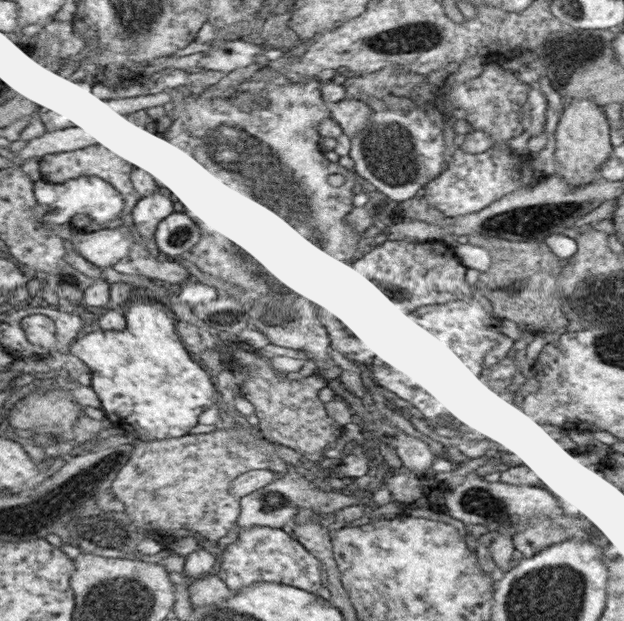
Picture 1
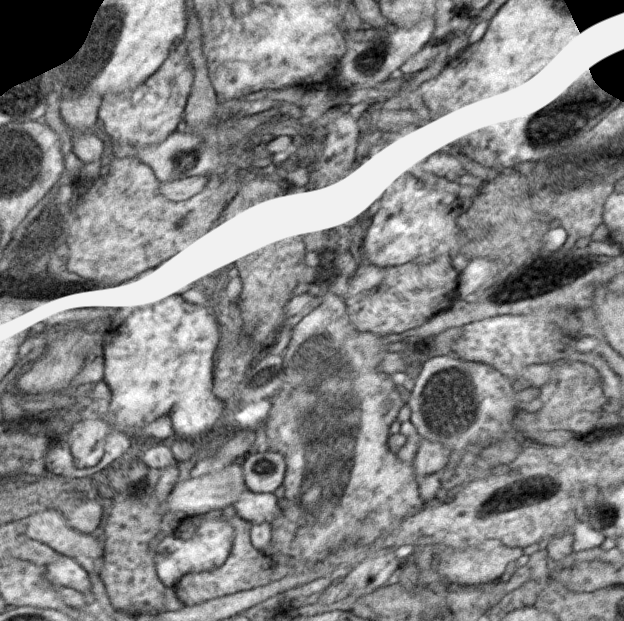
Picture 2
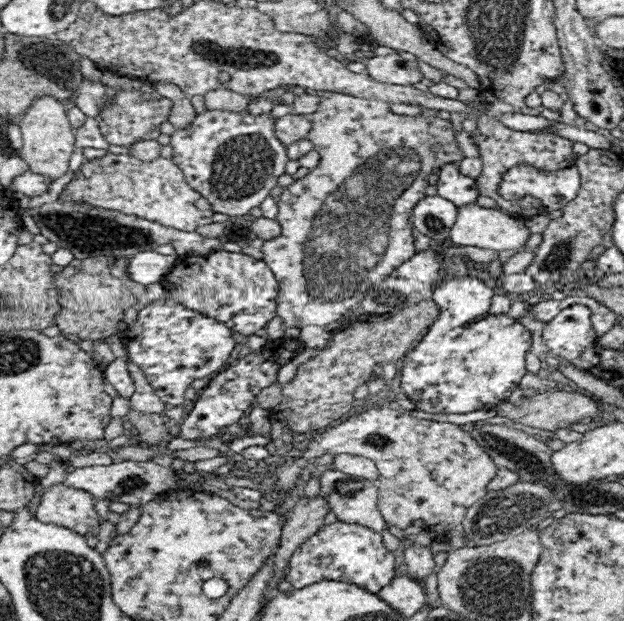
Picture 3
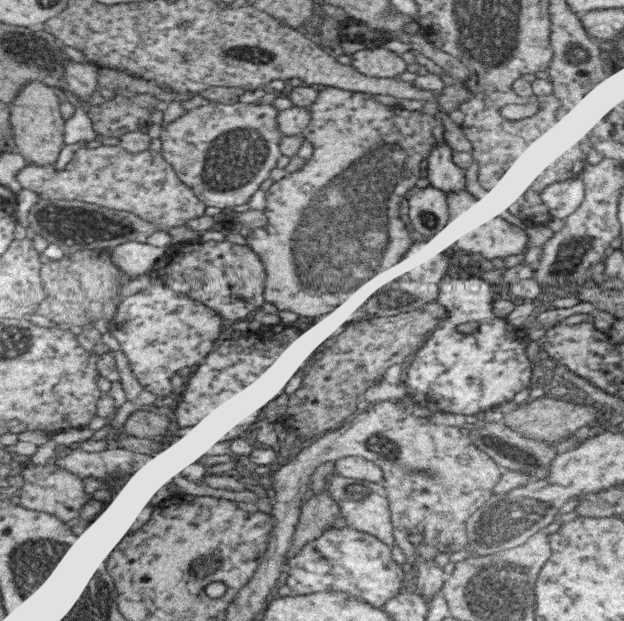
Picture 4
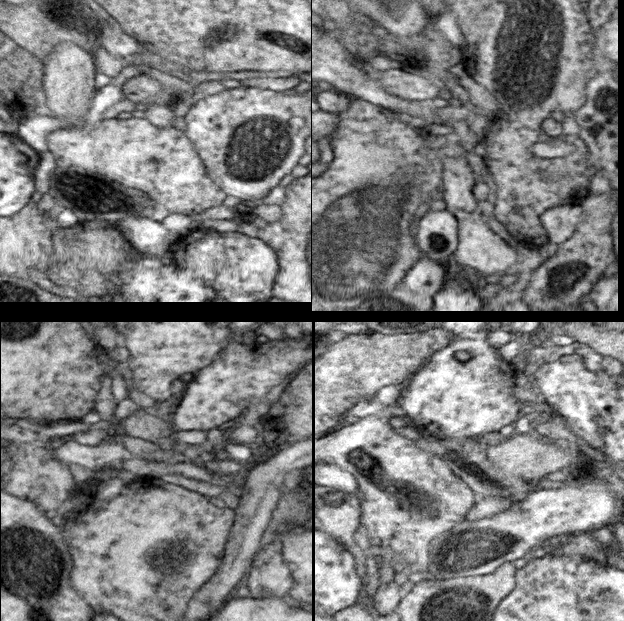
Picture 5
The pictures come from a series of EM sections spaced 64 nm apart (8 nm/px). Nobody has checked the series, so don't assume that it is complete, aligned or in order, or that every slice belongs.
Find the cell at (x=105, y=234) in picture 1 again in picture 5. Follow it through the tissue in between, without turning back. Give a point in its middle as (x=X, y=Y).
(x=477, y=247)

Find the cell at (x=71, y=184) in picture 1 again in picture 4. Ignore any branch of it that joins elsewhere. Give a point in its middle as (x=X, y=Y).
(x=563, y=198)

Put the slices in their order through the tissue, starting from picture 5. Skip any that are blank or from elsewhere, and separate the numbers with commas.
5, 4, 3, 2, 1

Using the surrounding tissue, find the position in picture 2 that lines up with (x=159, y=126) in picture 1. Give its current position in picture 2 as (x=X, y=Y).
(x=273, y=559)

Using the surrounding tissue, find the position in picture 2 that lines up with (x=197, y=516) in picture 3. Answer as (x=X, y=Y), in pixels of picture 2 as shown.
(x=296, y=62)

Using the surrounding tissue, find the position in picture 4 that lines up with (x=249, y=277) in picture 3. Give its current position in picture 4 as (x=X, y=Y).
(x=239, y=266)

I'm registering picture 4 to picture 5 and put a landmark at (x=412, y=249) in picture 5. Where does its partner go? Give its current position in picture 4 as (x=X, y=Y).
(x=404, y=231)

